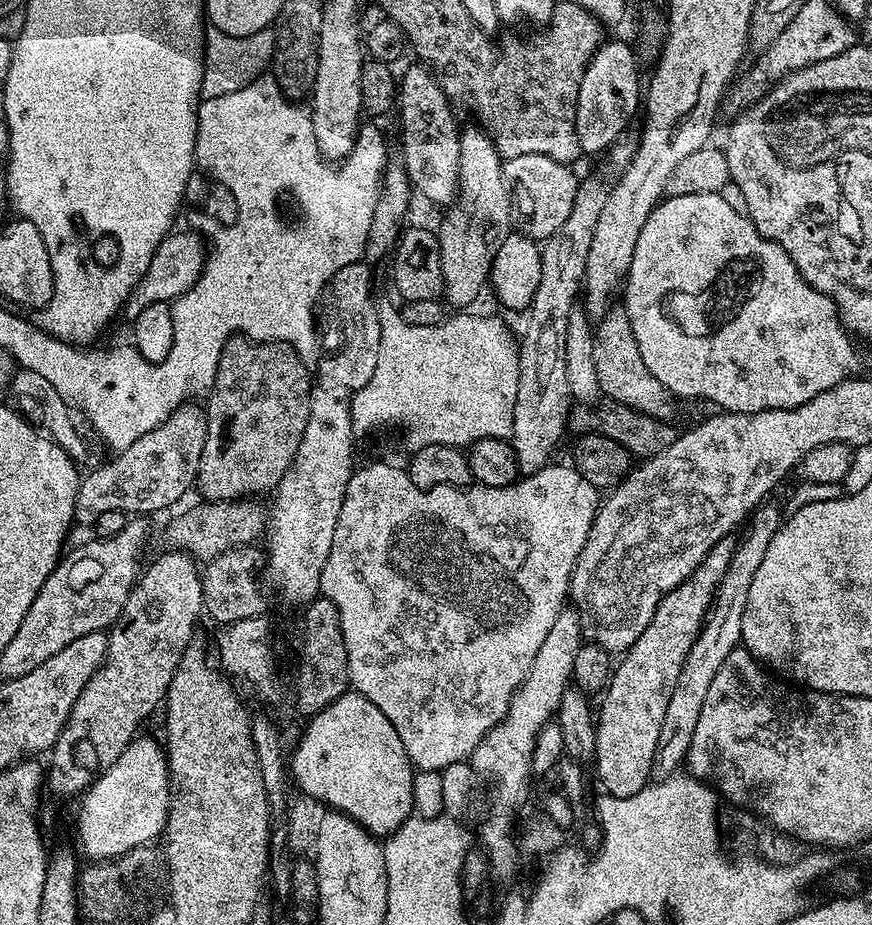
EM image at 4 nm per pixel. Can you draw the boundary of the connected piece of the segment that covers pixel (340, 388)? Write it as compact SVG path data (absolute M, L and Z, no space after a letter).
M364 260L344 266L330 278L328 295L330 294L338 320L342 326L344 342L336 350L340 360L332 356L332 364L321 357L317 365L324 368L324 388L328 388L328 396L344 396L348 392L351 397L366 386L373 377L378 364L378 350L381 344L381 322L377 301L374 302L374 282L372 270Z

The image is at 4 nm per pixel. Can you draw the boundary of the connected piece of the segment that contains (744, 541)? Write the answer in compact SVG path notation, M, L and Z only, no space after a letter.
M765 502L748 517L743 529L744 537L735 541L730 566L726 566L726 574L722 574L722 582L718 582L714 603L704 617L704 625L700 627L700 635L696 637L694 646L690 646L690 654L686 654L686 662L682 662L682 674L678 674L678 682L674 682L674 694L670 694L670 703L662 717L662 730L658 730L658 746L652 759L652 776L656 780L667 780L679 769L676 767L679 764L681 767L685 761L702 702L706 700L706 690L710 688L710 682L714 682L714 674L722 670L722 662L730 658L735 648L741 647L742 614L746 614L750 582L754 580L754 573L762 564L762 558L766 558L766 549L781 523L781 509L776 509L771 502Z

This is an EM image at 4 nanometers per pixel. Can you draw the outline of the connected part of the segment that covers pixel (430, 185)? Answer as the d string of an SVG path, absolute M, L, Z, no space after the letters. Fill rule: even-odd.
M413 62L398 80L398 113L400 112L400 140L404 143L402 165L411 180L411 187L421 192L428 200L448 206L455 201L460 186L458 178L458 146L460 145L461 125L456 125L454 105L435 76L424 64Z

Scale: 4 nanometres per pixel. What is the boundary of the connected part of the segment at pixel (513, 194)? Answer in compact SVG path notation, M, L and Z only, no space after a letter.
M518 154L514 158L503 161L504 181L508 187L512 211L510 219L516 223L515 231L535 242L543 242L570 218L570 210L574 210L574 194L578 176L567 164L554 158L546 158L546 154Z

